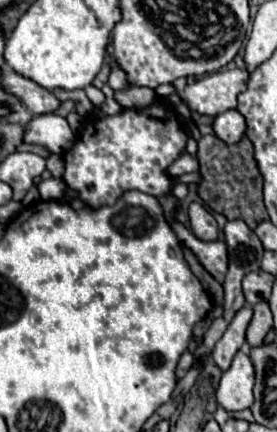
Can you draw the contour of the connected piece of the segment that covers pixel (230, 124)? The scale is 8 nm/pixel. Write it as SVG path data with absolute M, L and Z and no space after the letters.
M228 110L214 120L214 132L226 144L238 144L246 136L246 128L244 116L238 110Z

